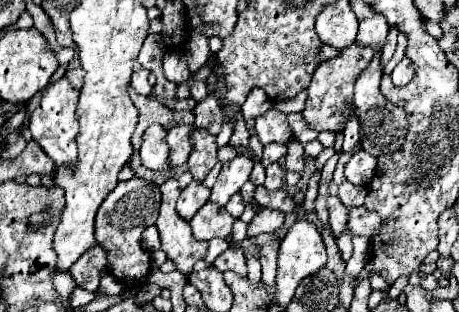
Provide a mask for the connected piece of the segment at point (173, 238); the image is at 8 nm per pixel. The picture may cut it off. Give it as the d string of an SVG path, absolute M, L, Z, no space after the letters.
M166 178L166 182L160 186L162 192L162 206L160 216L156 220L156 226L160 230L162 250L166 252L168 260L176 264L176 270L180 270L184 276L192 272L192 266L198 260L206 258L208 242L200 242L192 236L190 224L182 220L176 212L176 200L180 196L178 180Z

